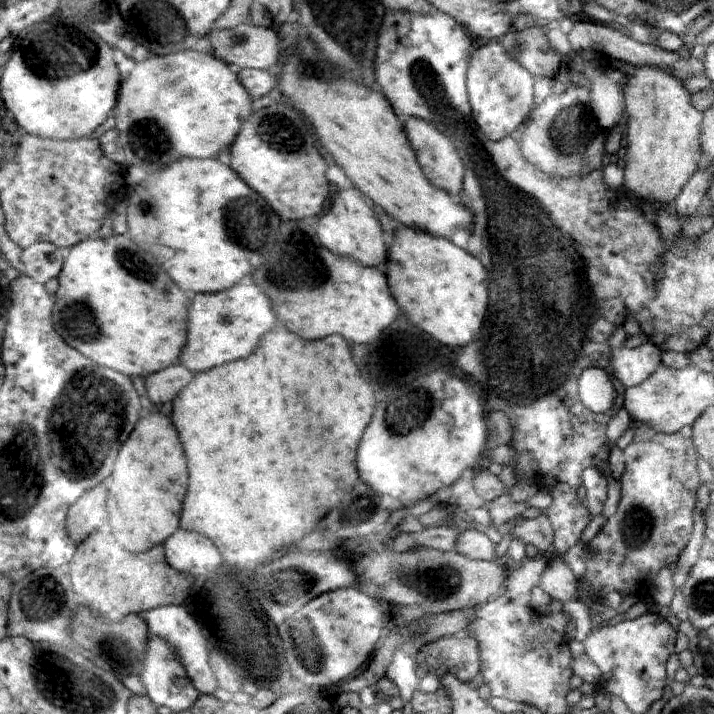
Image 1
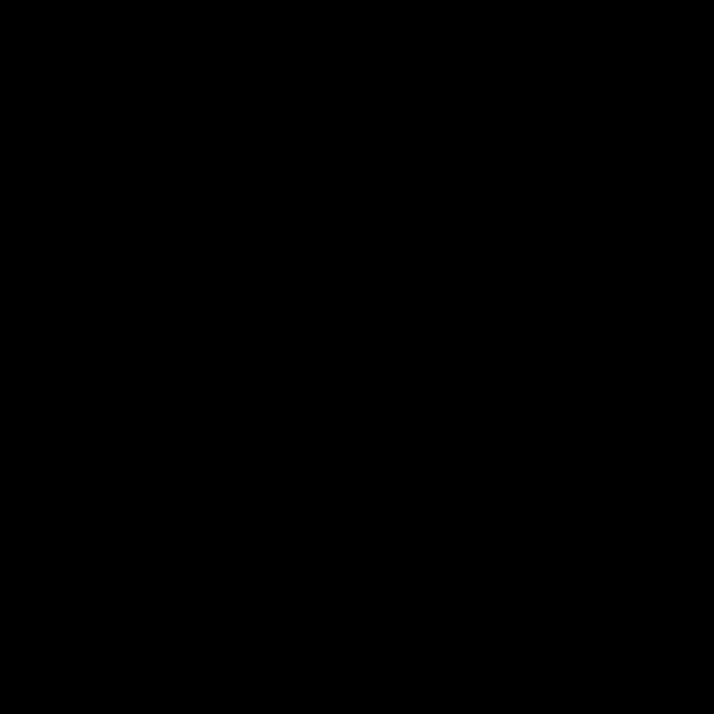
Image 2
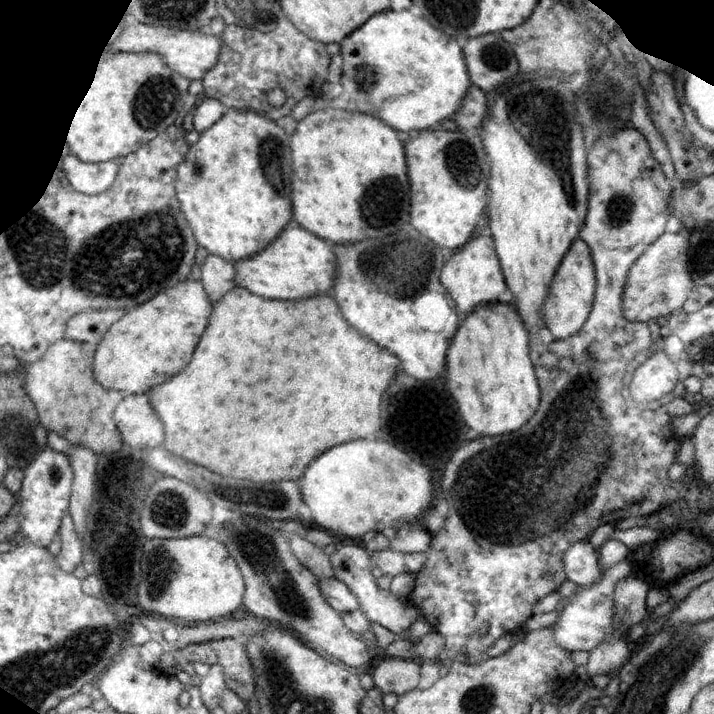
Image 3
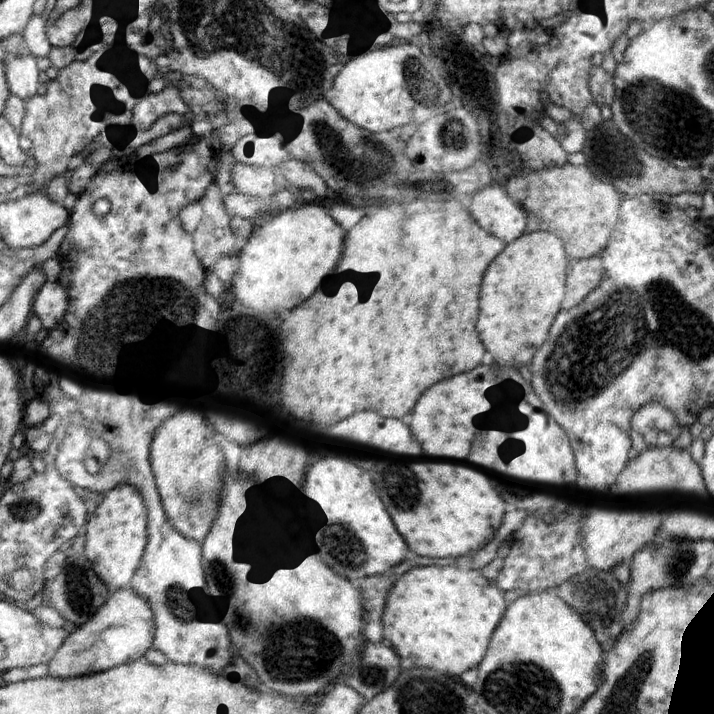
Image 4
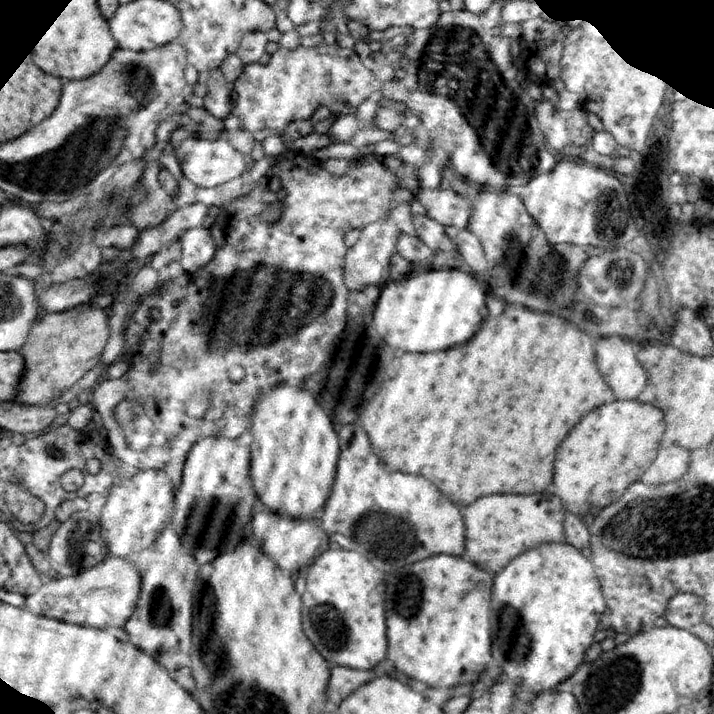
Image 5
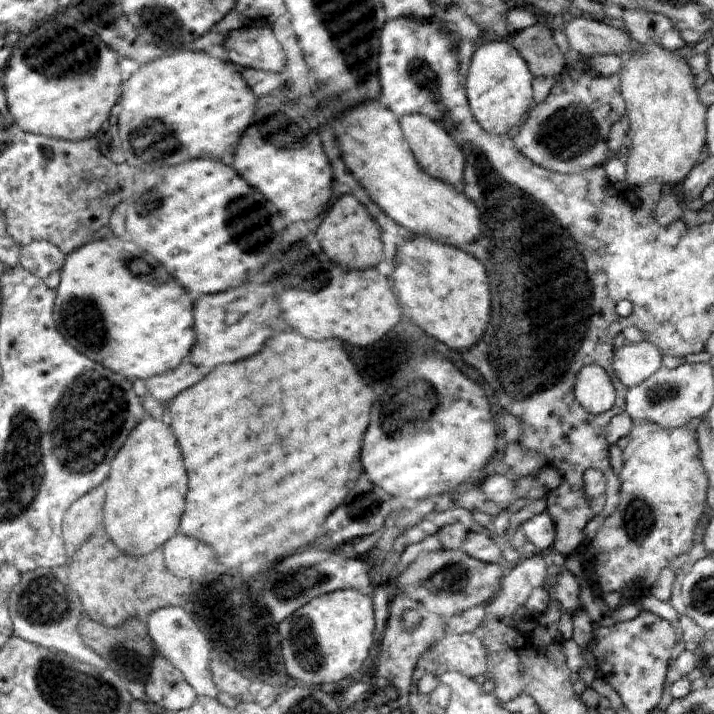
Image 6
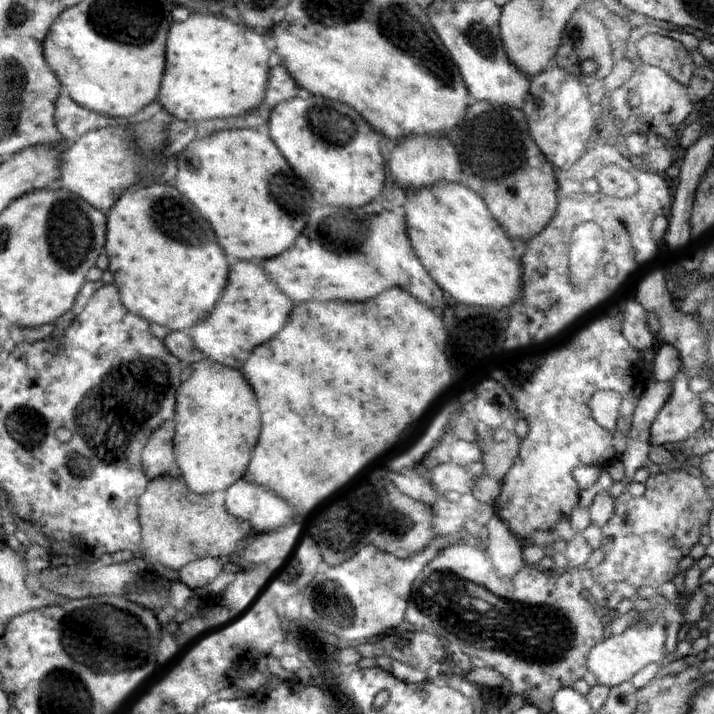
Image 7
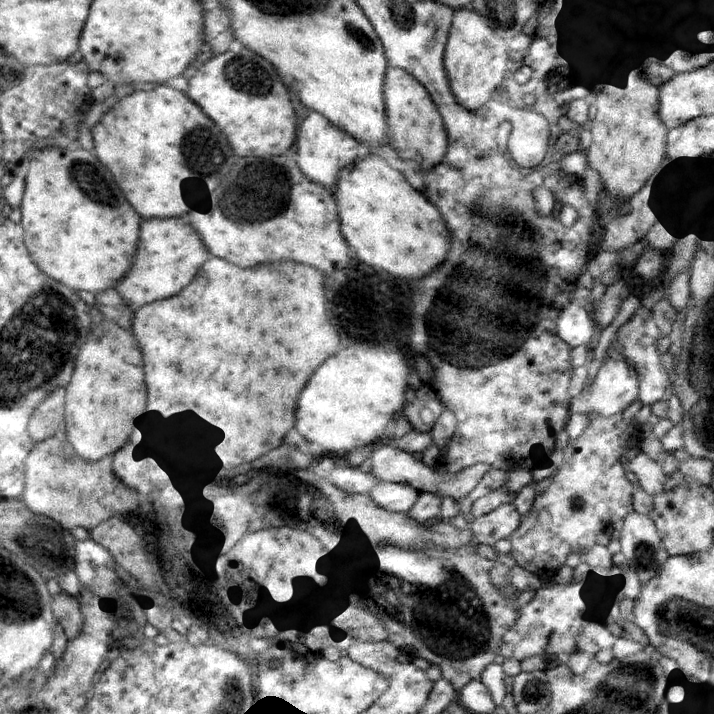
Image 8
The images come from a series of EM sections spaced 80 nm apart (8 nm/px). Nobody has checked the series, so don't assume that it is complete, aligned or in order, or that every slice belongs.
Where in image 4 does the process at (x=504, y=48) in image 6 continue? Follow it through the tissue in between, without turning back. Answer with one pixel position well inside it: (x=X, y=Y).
(x=116, y=534)

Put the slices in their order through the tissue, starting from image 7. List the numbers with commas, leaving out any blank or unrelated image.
7, 5, 4, 8, 3, 1, 6

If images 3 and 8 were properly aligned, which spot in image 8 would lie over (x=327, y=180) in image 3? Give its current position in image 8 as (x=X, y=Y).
(x=150, y=167)

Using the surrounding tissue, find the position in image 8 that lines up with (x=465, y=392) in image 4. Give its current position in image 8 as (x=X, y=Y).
(x=149, y=285)

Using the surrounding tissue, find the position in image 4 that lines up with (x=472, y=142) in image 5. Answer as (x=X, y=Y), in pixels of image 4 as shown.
(x=265, y=77)

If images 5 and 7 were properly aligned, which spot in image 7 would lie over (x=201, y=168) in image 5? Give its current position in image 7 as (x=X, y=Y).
(x=690, y=402)

